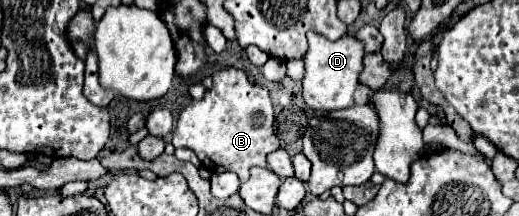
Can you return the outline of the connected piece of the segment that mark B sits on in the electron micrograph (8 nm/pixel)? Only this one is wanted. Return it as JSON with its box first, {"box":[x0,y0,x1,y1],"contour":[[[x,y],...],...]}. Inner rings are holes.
{"box":[171,67,279,183],"contour":[[[227,67],[213,75],[213,87],[205,91],[201,101],[191,101],[183,107],[171,133],[173,147],[193,149],[209,173],[237,173],[245,183],[251,167],[265,167],[265,157],[279,147],[273,129],[273,103],[263,85],[251,83],[241,69]]]}

